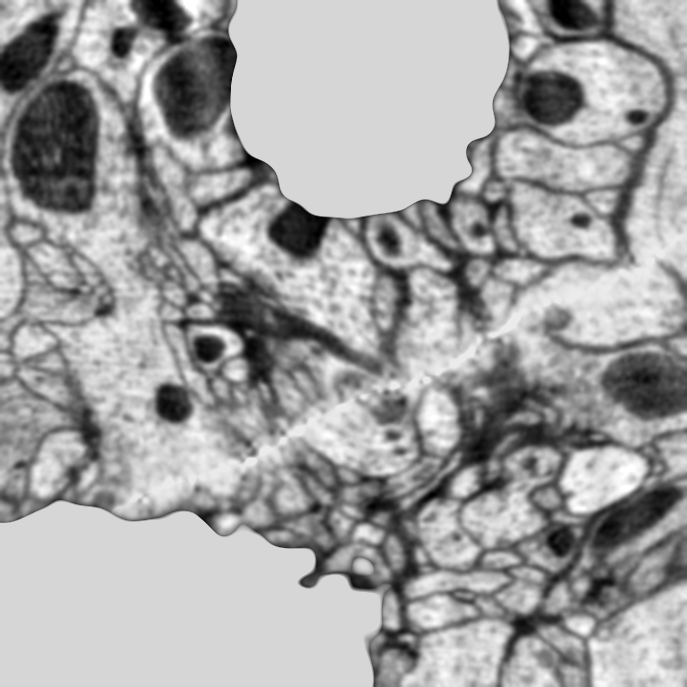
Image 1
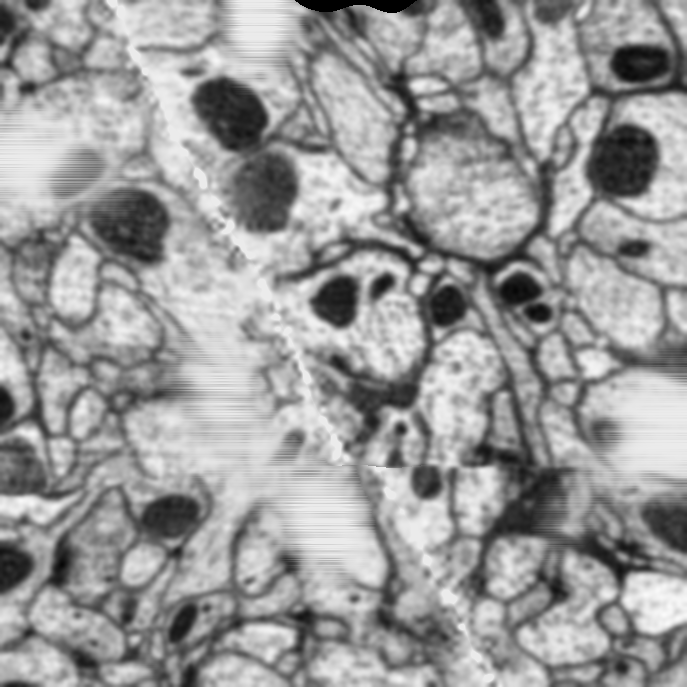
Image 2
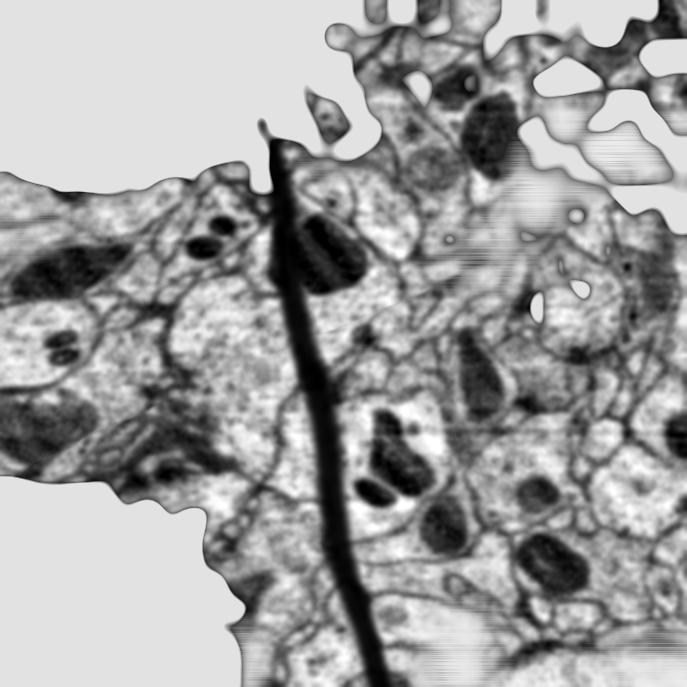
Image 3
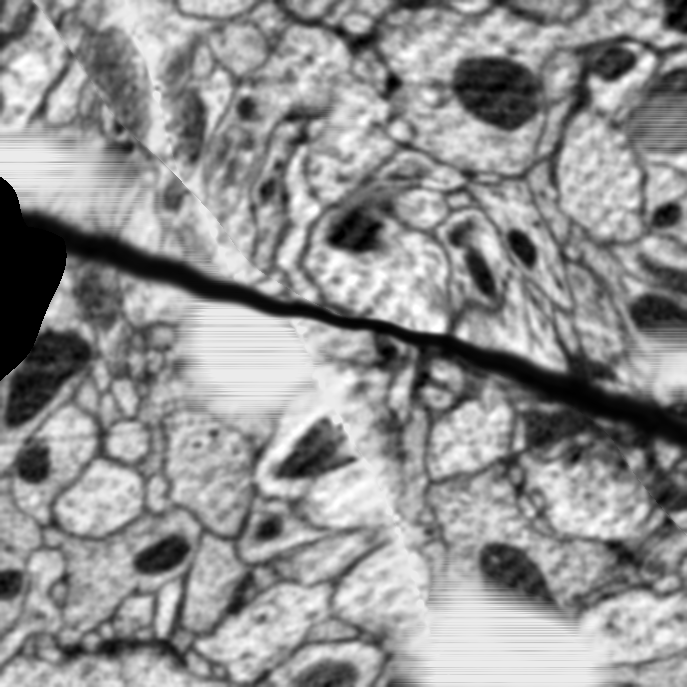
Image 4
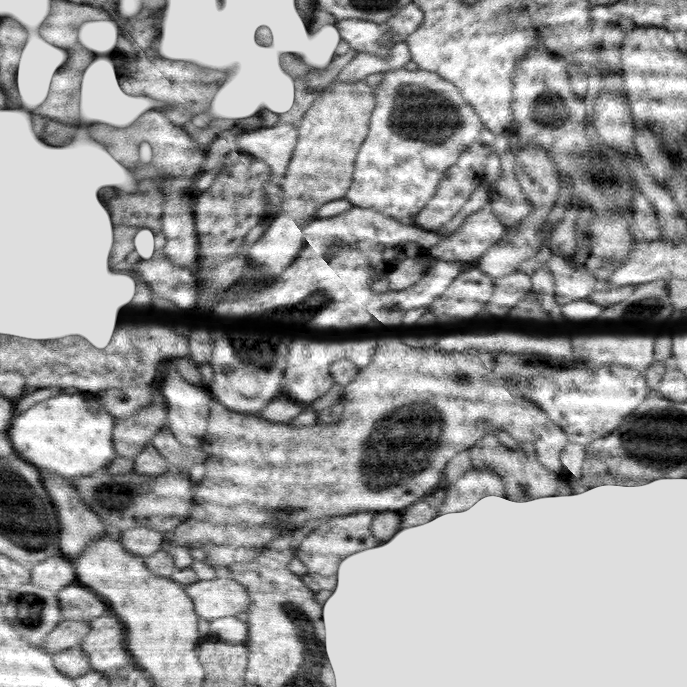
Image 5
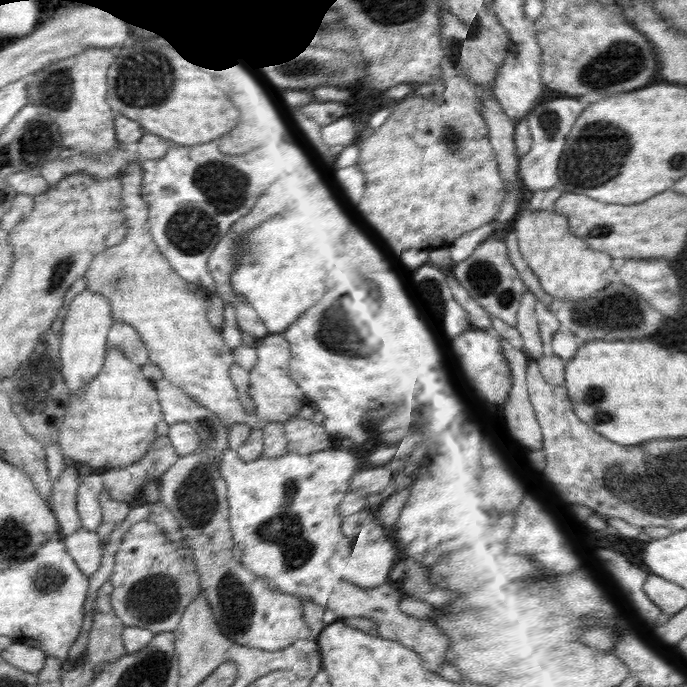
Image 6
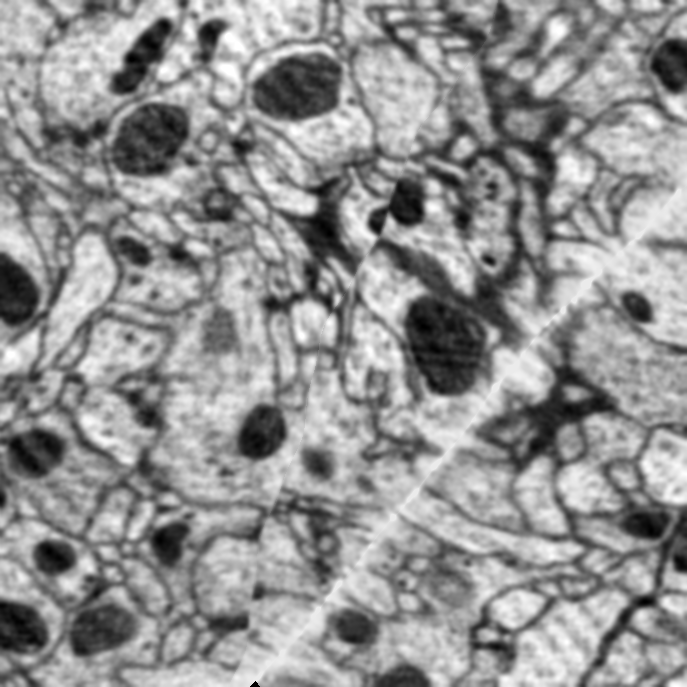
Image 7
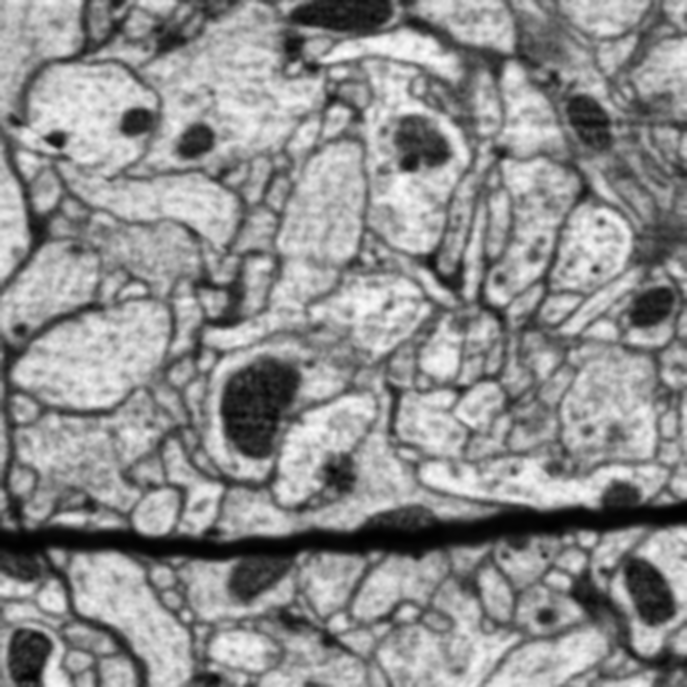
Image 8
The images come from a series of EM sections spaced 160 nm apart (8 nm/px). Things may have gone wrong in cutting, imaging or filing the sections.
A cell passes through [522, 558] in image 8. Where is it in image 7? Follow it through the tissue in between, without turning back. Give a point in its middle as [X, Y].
[142, 578]

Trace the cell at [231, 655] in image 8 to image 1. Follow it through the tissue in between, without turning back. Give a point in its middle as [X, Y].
[441, 610]

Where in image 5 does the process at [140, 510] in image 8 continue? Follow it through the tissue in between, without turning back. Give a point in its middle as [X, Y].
[130, 436]

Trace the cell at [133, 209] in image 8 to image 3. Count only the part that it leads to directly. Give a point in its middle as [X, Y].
[5, 193]

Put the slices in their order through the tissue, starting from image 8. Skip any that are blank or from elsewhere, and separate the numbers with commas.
8, 5, 7, 1, 2, 6, 3, 4

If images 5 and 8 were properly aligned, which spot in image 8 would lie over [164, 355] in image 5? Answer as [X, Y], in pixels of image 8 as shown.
[162, 455]

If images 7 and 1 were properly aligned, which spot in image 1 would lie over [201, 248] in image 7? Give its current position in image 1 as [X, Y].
[92, 287]

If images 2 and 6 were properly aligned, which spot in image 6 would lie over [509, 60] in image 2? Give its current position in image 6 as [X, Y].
[476, 37]

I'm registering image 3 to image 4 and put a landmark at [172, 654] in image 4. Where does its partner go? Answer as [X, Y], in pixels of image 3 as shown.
[528, 651]

